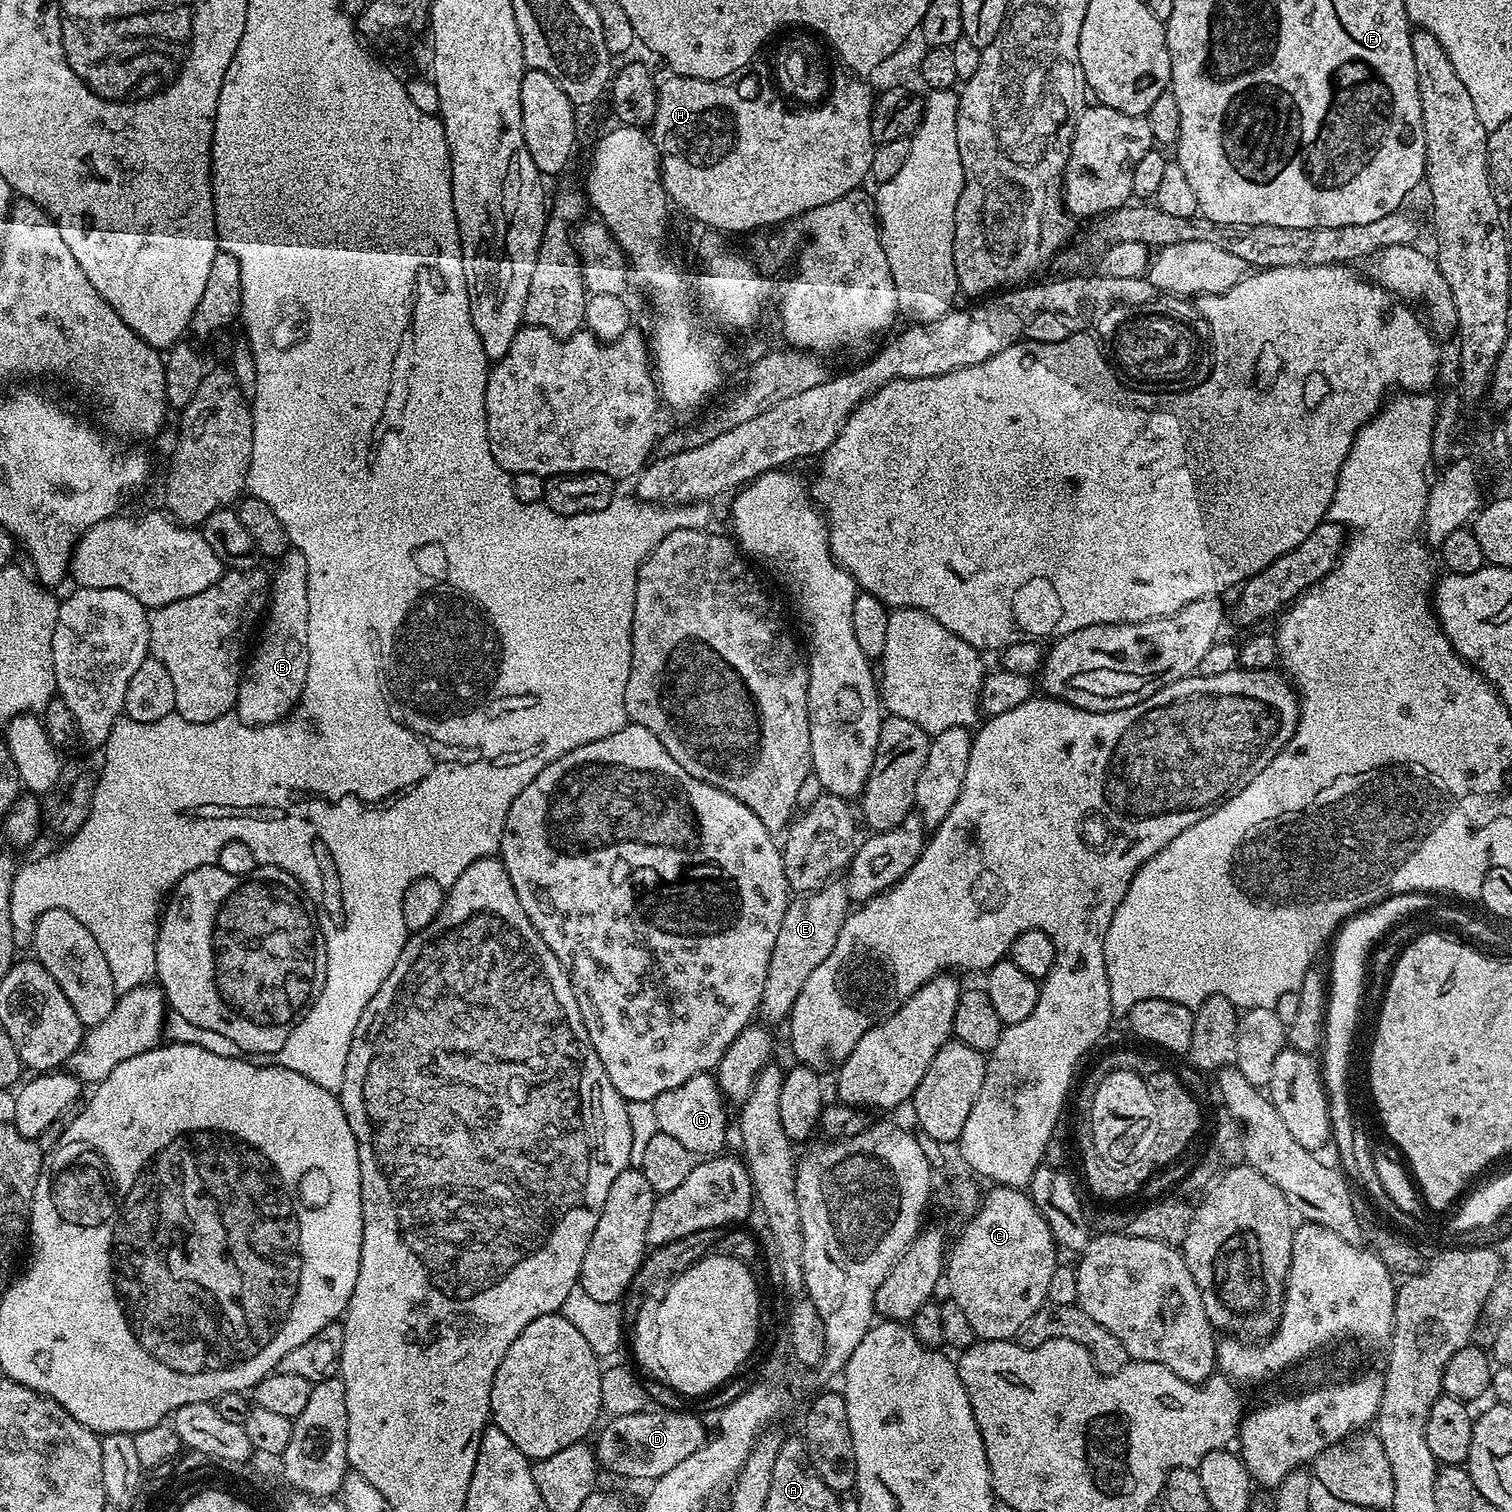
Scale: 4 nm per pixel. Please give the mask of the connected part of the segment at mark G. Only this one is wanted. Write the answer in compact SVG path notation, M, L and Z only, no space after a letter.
M699 1072L694 1078L682 1082L682 1086L674 1086L674 1090L658 1094L652 1104L659 1131L670 1134L670 1138L678 1138L686 1150L700 1158L711 1158L725 1151L729 1105L715 1075Z

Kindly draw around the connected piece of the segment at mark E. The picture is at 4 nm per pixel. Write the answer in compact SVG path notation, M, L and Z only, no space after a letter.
M840 882L789 899L786 914L782 914L778 939L774 941L774 950L770 954L766 986L760 999L758 1016L765 1025L773 1026L791 1017L794 1002L798 1002L798 994L802 994L802 986L806 986L810 974L814 974L814 969L822 966L830 950L834 950L834 942L838 942L838 934L849 911L848 890Z

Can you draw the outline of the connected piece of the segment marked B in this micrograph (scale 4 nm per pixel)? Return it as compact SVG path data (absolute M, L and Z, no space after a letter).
M289 550L279 557L277 564L280 565L276 568L276 576L274 572L270 580L270 611L262 624L264 641L255 645L247 661L244 675L240 677L234 709L236 717L249 728L276 724L296 707L306 686L306 670L310 666L310 598L306 558L302 558L300 552Z

